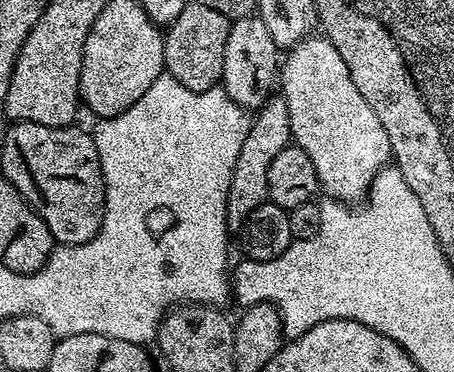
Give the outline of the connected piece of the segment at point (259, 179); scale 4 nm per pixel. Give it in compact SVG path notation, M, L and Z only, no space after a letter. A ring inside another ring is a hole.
M283 95L269 96L264 104L255 110L250 131L246 131L246 143L242 143L242 151L238 151L238 163L234 163L234 175L230 179L226 203L229 230L239 230L250 211L254 211L254 207L268 200L270 163L274 163L278 151L290 144L293 144L293 139L290 111L286 111L286 99Z

